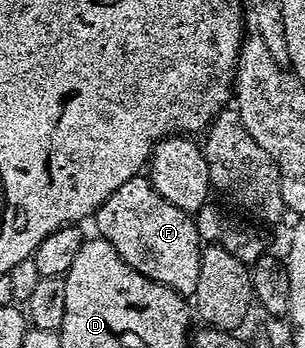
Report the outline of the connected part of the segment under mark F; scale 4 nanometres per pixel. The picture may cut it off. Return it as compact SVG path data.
M146 175L134 176L125 182L125 186L117 186L117 190L113 190L113 194L109 194L105 203L95 211L93 223L99 231L96 233L109 241L113 250L117 250L117 254L121 254L123 261L133 266L133 270L145 274L145 278L153 282L161 282L161 286L169 286L184 298L194 297L197 277L201 275L201 254L205 247L204 241L199 239L194 215L173 206L173 202L165 202Z

